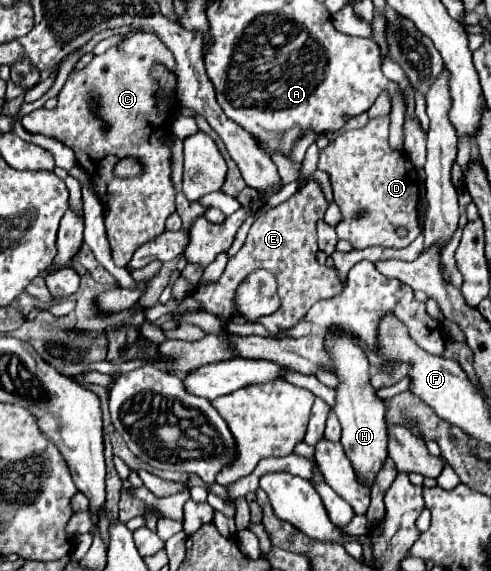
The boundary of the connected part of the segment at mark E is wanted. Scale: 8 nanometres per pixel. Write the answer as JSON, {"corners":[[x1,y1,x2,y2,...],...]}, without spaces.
{"corners":[[307,181,293,197,289,197,277,207,267,209,265,213,259,213,259,217,253,221,249,229,245,245,239,249,237,255,229,259,223,275,213,283,199,285,191,297,199,301,201,307,209,313,227,317,227,321,231,323,245,323,247,319,239,313,235,303,235,291,243,283,243,279,247,279,249,273,253,273,255,269,267,269,277,279,277,295,281,299,281,307,267,317,255,319,253,323,261,323,269,331,269,335,277,335,279,331,297,325,303,313,307,313,307,309,313,303,333,297,335,293,341,293,343,283,339,283,335,269,321,267,315,259,317,255,315,223,323,219,325,209,329,205,327,201,323,201,323,207,319,207,319,195,325,197,321,185,317,181]]}

